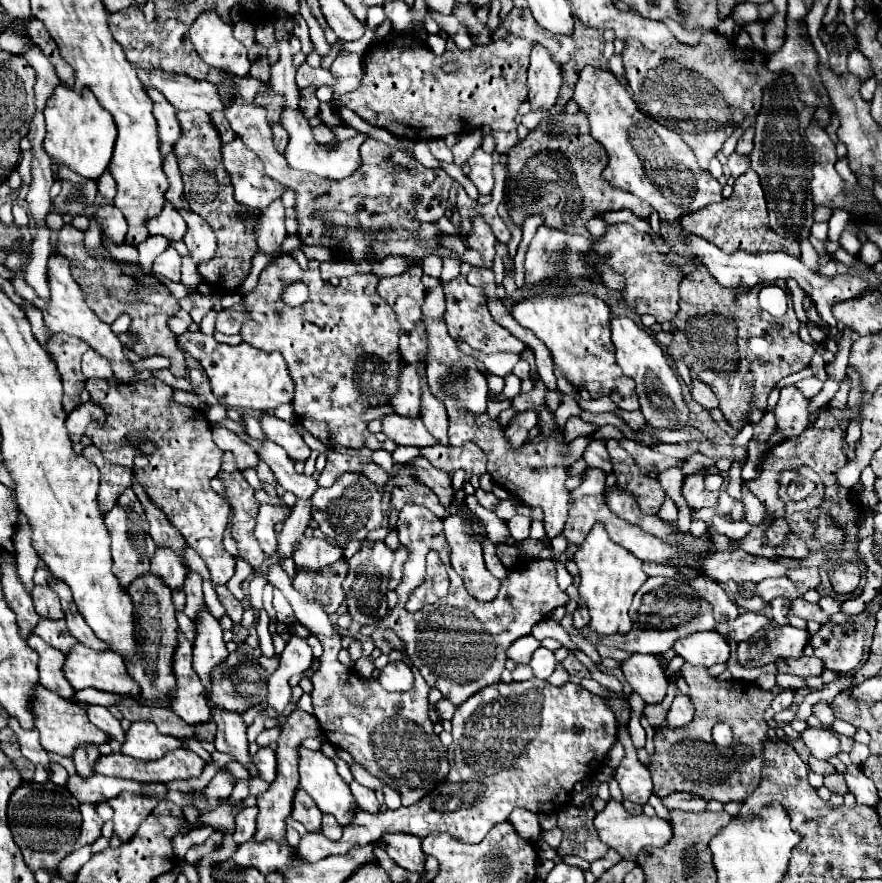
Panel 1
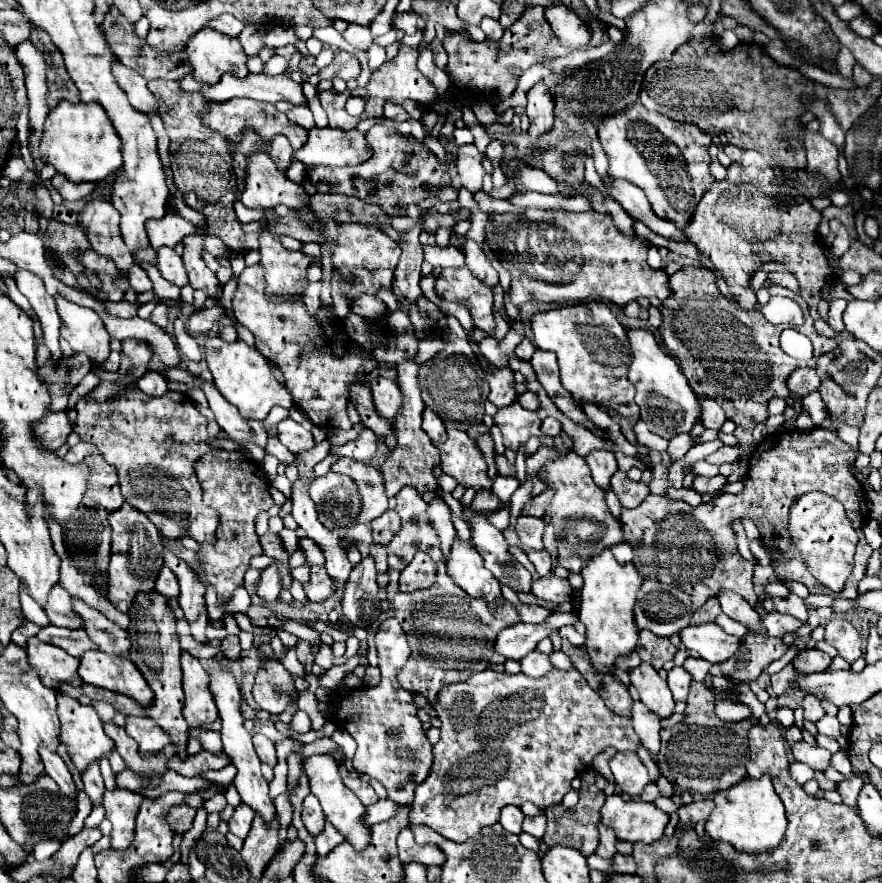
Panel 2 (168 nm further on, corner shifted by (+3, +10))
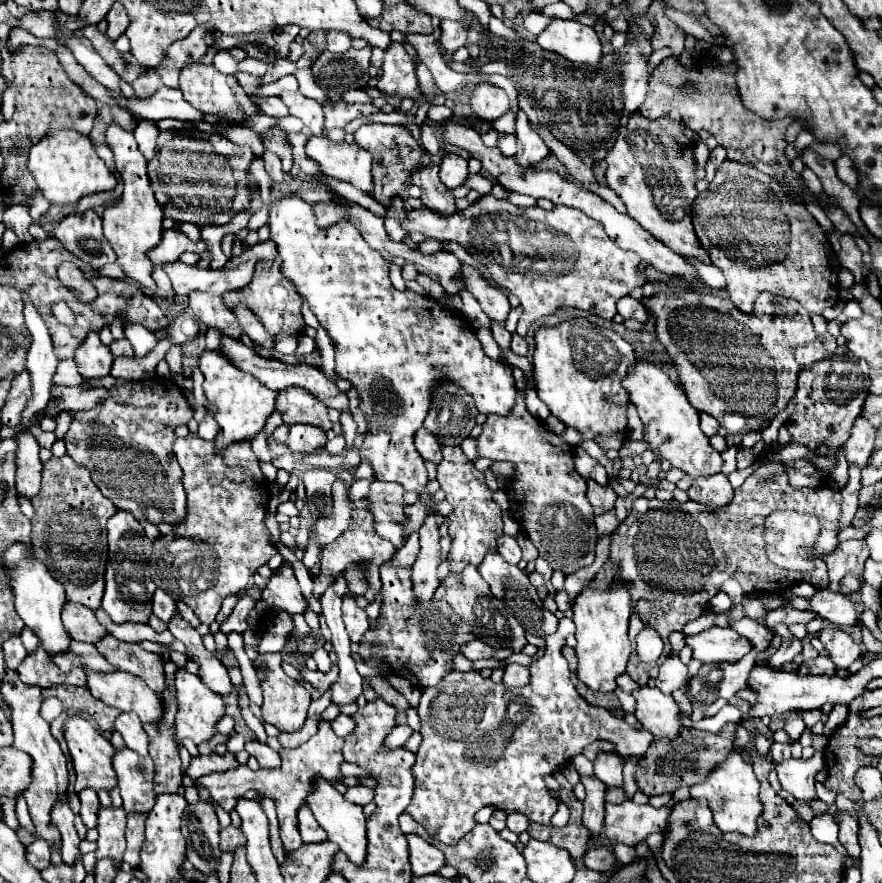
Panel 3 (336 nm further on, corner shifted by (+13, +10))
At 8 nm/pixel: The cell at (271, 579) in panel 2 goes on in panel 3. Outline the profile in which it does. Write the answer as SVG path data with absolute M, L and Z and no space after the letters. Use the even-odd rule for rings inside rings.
M241 595L239 597L239 603L235 605L235 609L233 609L233 613L221 623L221 631L227 635L227 633L231 633L231 631L235 631L235 633L245 633L247 629L249 629L249 625L247 625L247 613L253 609L253 601L251 601L251 597L247 597L247 595Z

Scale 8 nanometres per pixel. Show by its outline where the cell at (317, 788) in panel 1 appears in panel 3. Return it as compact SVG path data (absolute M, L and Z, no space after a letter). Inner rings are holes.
M315 779L315 793L309 795L309 809L313 811L317 823L325 829L329 841L337 843L339 849L355 863L365 865L365 853L367 853L367 819L363 815L363 807L349 803L331 783L325 779Z

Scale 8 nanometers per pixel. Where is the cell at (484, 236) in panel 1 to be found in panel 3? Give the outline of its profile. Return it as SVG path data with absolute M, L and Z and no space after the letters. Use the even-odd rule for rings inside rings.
M463 265L463 279L467 283L469 293L473 293L473 297L479 301L479 305L487 313L487 317L499 325L505 325L507 315L511 311L509 299L503 293L499 293L497 289L489 287L483 279L479 279L479 271L471 265Z

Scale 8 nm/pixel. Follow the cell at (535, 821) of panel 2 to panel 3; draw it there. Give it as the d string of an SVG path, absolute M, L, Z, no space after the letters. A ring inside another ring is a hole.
M519 813L507 815L507 829L509 829L509 831L513 831L513 833L519 835L519 833L527 831L527 827L529 827L527 817L523 817L523 815L519 815Z

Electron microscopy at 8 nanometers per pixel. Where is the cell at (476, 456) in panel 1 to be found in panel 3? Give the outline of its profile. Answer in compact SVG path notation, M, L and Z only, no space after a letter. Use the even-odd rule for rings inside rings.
M443 447L443 461L437 467L437 481L445 491L445 499L451 503L451 513L447 515L451 537L449 573L461 575L467 565L479 567L487 551L497 551L497 539L503 533L501 509L493 503L491 491L485 485L485 475L473 467L461 447Z

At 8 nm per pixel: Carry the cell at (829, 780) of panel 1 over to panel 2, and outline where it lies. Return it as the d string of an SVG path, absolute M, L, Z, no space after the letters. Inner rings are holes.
M849 775L849 777L845 777L843 781L837 783L837 791L839 791L839 795L843 797L843 803L845 803L845 805L857 809L857 795L859 795L863 783L865 783L865 781L863 781L863 777L859 777L859 775Z

